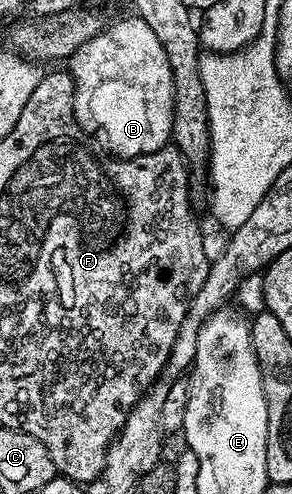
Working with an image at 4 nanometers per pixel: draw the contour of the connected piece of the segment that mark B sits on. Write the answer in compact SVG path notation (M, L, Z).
M137 18L131 20L118 20L114 25L103 27L96 38L84 42L80 50L76 50L68 61L68 71L74 78L74 117L78 119L78 125L84 131L93 134L113 155L119 158L129 158L131 156L143 156L152 154L156 150L167 147L171 143L174 130L174 83L172 82L172 70L168 66L168 54L164 54L164 46L160 46L160 38L152 34L148 22Z

